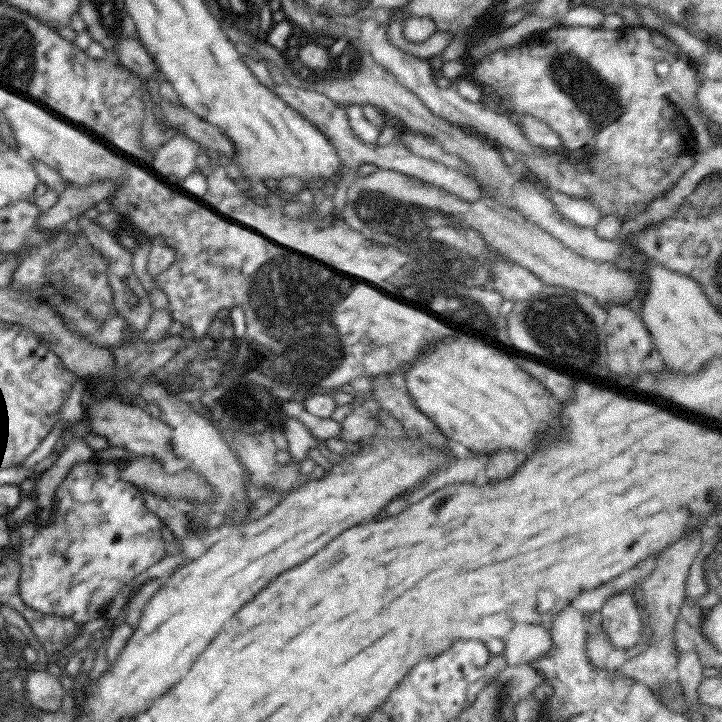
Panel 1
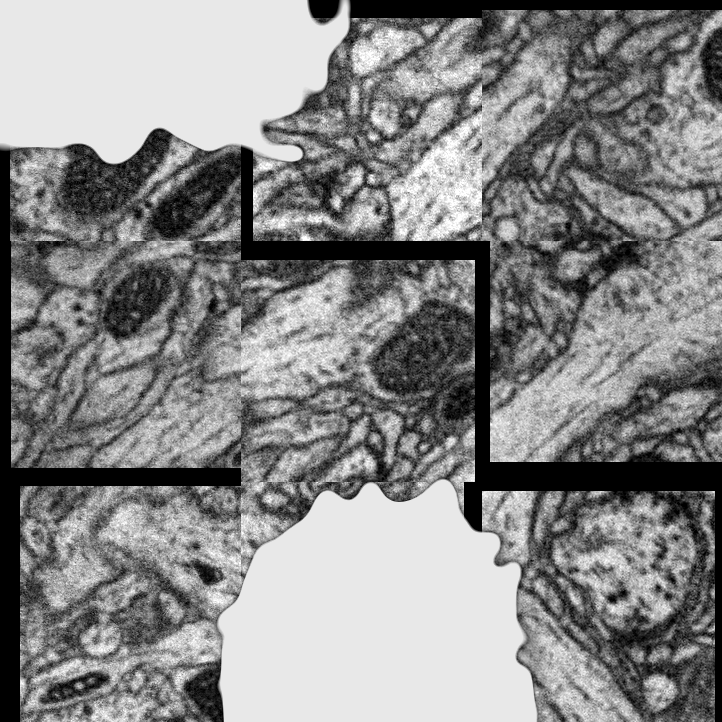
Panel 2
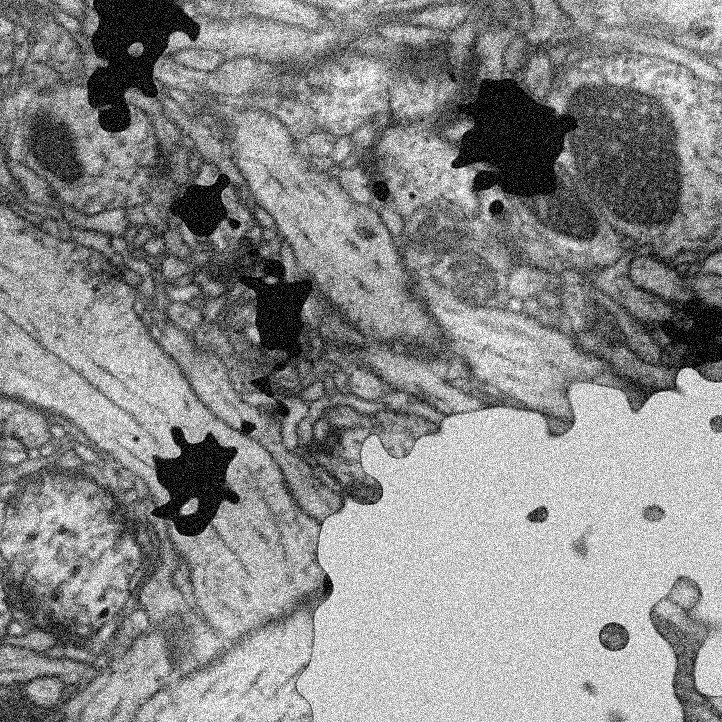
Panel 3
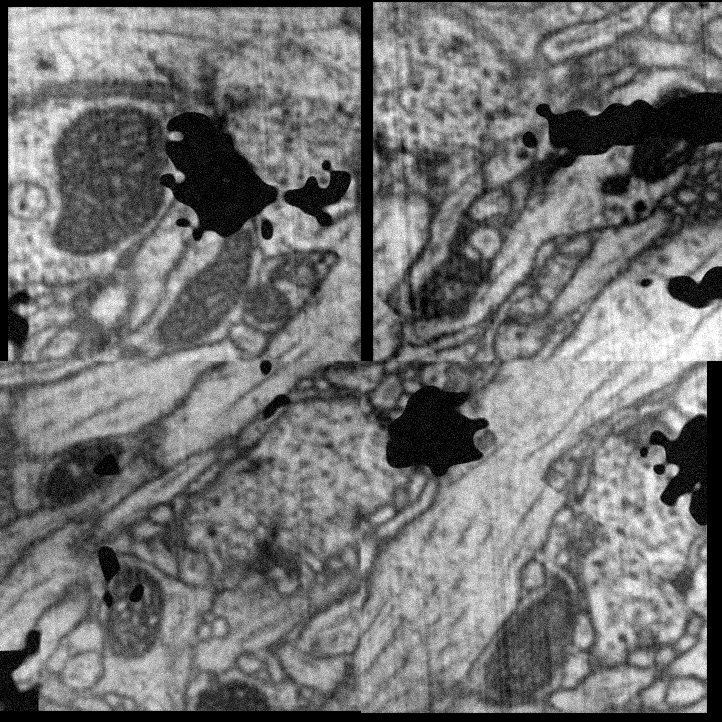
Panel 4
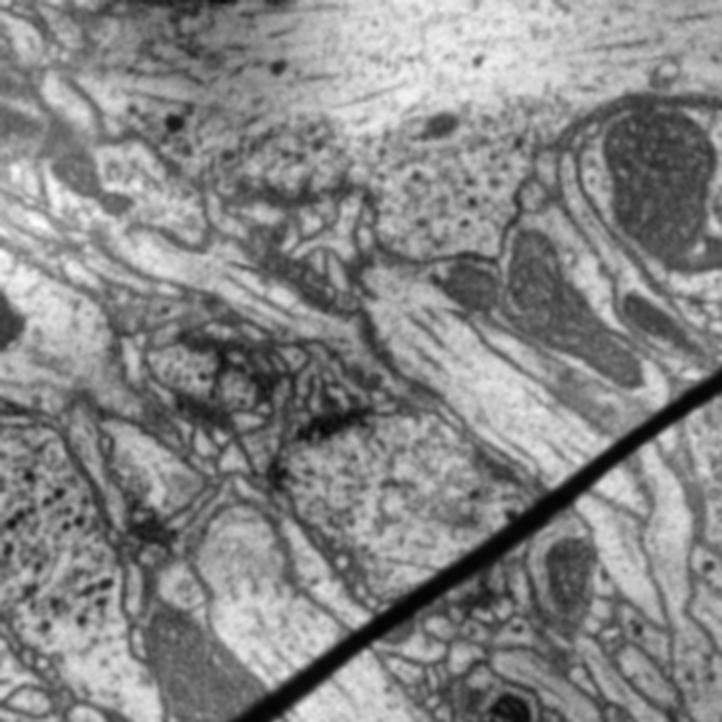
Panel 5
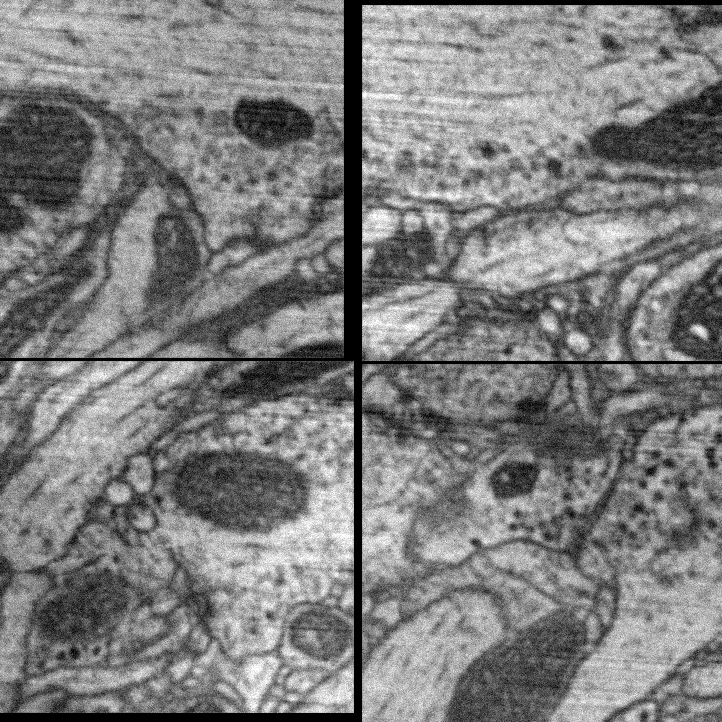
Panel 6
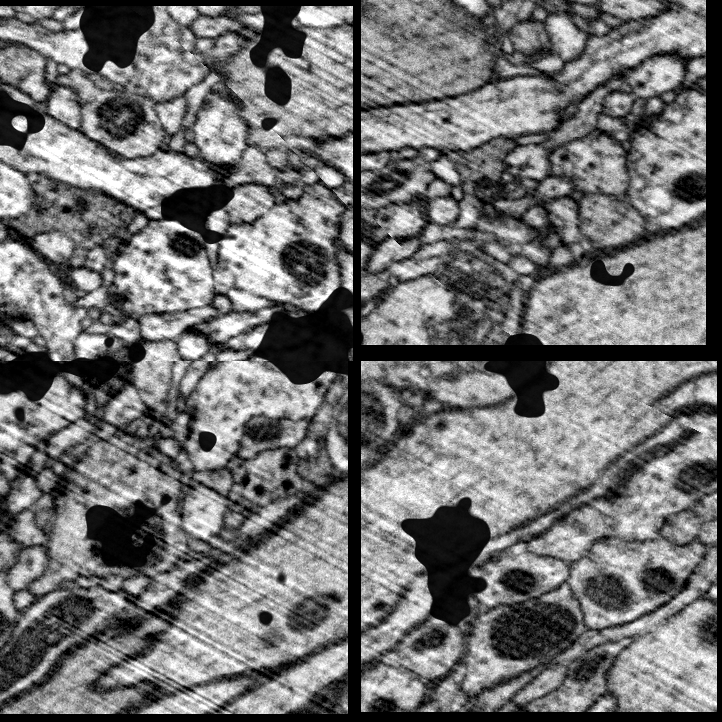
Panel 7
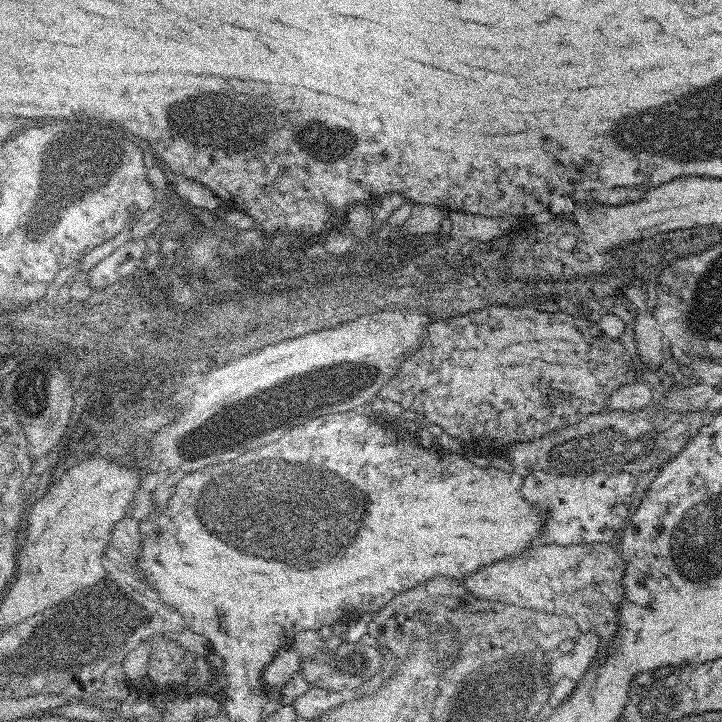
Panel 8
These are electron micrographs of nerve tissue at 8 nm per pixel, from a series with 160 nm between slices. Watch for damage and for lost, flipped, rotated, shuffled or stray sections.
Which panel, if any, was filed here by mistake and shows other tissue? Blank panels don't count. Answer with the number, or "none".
7

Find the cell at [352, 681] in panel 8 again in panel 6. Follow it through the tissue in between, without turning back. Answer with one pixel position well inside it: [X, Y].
[315, 638]

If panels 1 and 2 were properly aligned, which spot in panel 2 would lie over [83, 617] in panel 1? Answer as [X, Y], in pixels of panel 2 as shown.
[618, 622]

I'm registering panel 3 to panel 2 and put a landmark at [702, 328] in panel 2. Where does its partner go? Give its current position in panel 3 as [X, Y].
[27, 347]

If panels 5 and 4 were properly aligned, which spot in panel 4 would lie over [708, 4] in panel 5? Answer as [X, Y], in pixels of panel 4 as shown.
[51, 11]

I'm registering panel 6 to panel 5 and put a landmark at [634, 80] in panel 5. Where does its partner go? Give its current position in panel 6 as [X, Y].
[70, 65]

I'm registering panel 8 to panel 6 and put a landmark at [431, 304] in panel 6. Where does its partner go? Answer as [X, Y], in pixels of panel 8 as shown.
[456, 308]

